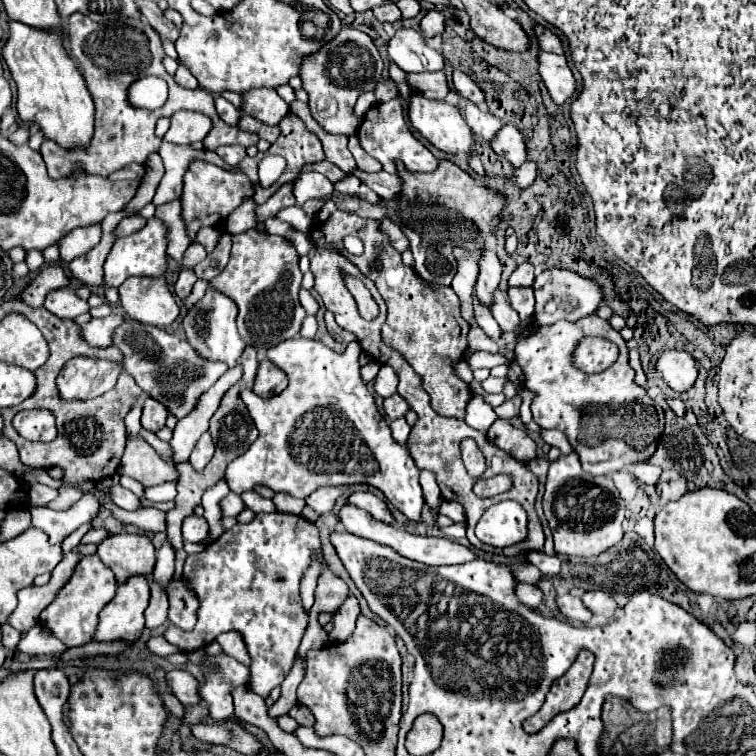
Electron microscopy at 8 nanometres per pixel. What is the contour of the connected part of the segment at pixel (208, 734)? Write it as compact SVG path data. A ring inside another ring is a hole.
M235 718L225 720L223 724L191 724L189 728L191 734L205 744L231 746L243 754L255 754L261 748L261 744L251 734L247 734Z

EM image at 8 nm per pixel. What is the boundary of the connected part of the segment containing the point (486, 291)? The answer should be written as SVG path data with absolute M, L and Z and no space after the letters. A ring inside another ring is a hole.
M487 250L483 252L481 262L479 262L479 278L477 278L477 288L475 288L475 296L483 306L491 308L495 290L499 288L499 280L501 280L499 258L491 250Z

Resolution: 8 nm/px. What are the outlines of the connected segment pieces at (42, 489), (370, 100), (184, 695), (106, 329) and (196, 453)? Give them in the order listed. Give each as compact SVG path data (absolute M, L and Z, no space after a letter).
M35 484L29 490L29 506L45 506L51 500L55 500L59 496L59 492L55 488L43 486L43 484Z
M365 92L363 96L359 96L357 106L355 106L355 114L357 116L365 116L365 112L375 104L375 94L373 92Z
M171 670L167 672L167 682L173 690L173 694L185 704L185 706L195 706L199 704L199 682L193 674L189 674L187 670Z
M111 314L107 318L91 318L81 326L81 336L91 346L111 346L111 332L123 322L121 314Z
M203 434L201 440L197 442L197 446L193 448L191 456L189 456L189 462L191 462L193 470L195 470L195 472L203 472L205 466L207 466L207 462L211 460L213 452L215 452L215 446L213 446L213 442L211 442L211 436L209 436L209 434Z

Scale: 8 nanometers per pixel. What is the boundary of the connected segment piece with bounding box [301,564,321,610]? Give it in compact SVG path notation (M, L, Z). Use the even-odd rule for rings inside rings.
M313 564L301 580L301 598L303 598L303 606L307 606L307 610L313 606L313 592L315 592L315 584L317 584L319 574L321 574L321 566Z

